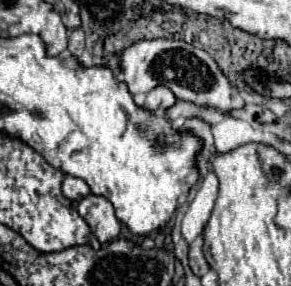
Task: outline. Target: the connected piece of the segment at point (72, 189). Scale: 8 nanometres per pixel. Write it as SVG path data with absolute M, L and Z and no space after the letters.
M66 176L64 182L62 182L62 192L68 200L74 200L74 202L80 202L82 198L86 198L90 194L90 188L84 180L80 178L74 178L74 176Z

